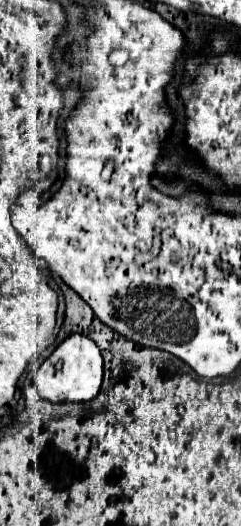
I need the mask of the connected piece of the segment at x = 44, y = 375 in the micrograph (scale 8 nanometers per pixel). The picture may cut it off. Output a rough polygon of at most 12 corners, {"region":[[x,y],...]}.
{"region":[[86,335],[64,339],[34,387],[50,403],[92,401],[102,353]]}

